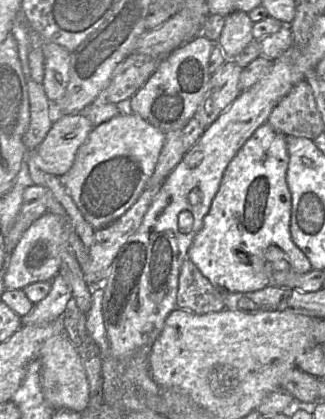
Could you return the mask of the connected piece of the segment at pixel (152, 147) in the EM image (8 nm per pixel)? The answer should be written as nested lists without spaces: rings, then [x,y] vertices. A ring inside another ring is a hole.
[[[121,113],[92,129],[72,167],[59,179],[95,230],[119,219],[138,200],[155,170],[164,140],[165,133],[135,113]]]

